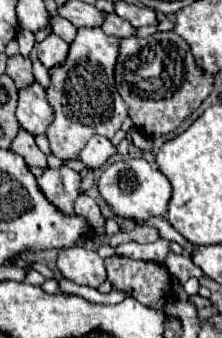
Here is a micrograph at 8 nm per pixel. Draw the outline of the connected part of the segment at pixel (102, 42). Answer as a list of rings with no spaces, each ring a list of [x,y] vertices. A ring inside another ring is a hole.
[[[101,28],[77,30],[77,38],[69,46],[65,64],[49,72],[51,86],[47,88],[47,98],[55,110],[55,120],[47,130],[47,138],[57,158],[75,158],[91,136],[101,134],[105,138],[113,138],[121,128],[127,108],[113,80],[117,54],[119,38],[103,34]]]

